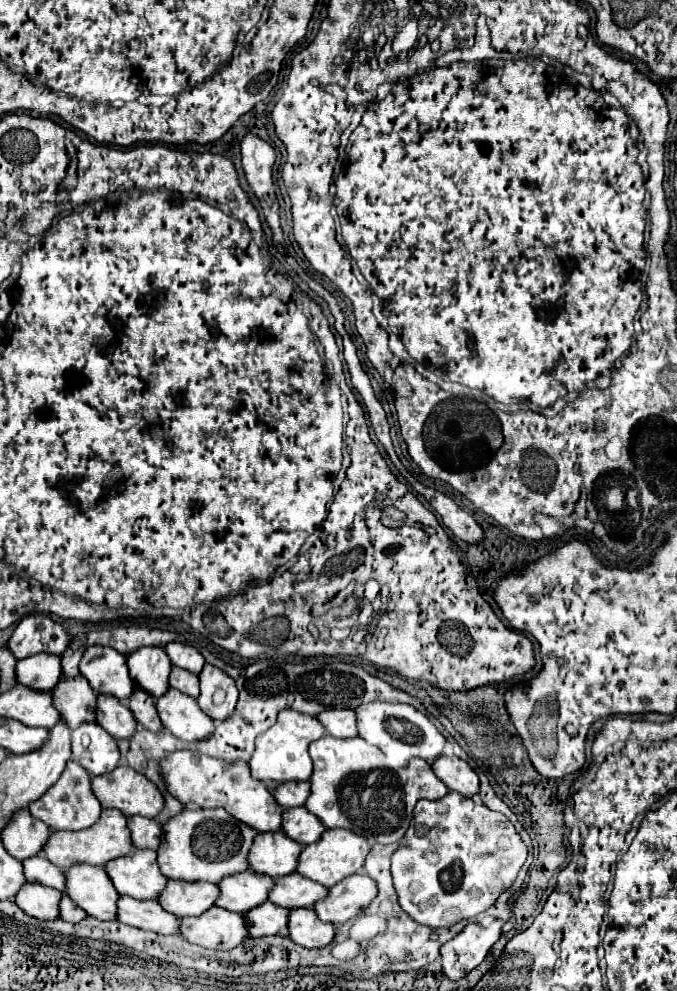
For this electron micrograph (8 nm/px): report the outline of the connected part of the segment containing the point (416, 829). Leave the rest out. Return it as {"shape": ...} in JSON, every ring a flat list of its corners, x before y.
{"shape":[[449,792,441,800,419,800,413,812,411,826,403,836,399,848,391,858,391,876,399,894,401,908,419,924,441,928,453,926,463,918,475,918,493,902,501,892,511,888,519,868,527,860,527,846,513,828,513,824,499,812,489,810,477,796,467,798,459,792]]}

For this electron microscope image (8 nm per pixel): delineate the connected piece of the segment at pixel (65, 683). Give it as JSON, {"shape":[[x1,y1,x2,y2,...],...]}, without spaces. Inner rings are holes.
{"shape":[[63,676,51,690,51,696,55,708,63,714,63,718,73,730,79,728,83,720,95,722,93,712,95,712,97,696,83,676,75,676,75,678]]}

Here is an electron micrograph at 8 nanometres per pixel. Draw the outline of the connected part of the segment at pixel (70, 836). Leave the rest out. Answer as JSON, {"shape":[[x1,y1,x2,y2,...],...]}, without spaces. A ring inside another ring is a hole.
{"shape":[[103,808,99,820,89,826,87,830,79,830,79,832,67,832,67,830,57,830,51,832,45,846,43,846,43,854,47,856,47,860,51,860,57,868,69,868,71,864,95,864,95,866,103,866,107,864,107,860,125,856,127,852,133,850,131,844,131,832,127,832,127,818,119,812,119,810,111,810,111,808]]}

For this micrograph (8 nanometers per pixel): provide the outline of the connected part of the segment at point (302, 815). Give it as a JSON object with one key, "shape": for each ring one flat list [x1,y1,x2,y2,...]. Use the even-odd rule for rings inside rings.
{"shape":[[303,806,283,810,281,828,291,840,295,840,295,842,299,842,303,846,313,844,315,840,319,840,319,836,325,830,321,820,317,816,313,816,311,812,307,812]]}

